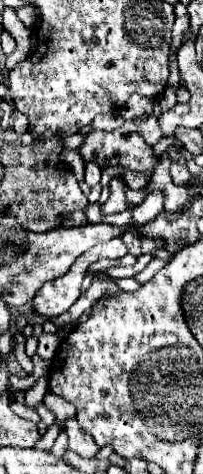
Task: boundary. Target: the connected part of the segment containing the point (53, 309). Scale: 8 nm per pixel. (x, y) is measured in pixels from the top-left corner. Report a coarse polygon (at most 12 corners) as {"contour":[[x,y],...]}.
{"contour":[[85,253],[63,277],[47,281],[33,297],[35,313],[53,319],[81,293],[89,265]]}

